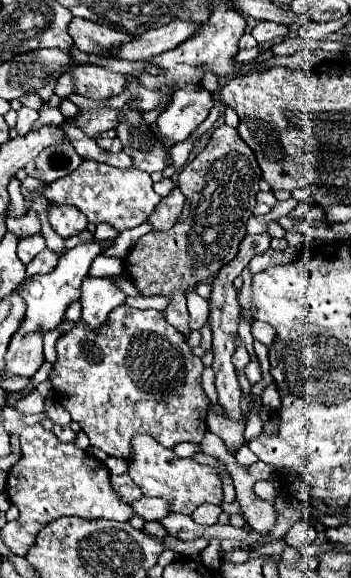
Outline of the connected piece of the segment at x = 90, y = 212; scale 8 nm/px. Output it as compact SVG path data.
M83 159L77 171L61 177L43 187L43 195L51 205L75 205L91 225L109 223L117 231L133 229L149 219L161 197L153 191L153 181L149 173L139 169L117 169L105 163Z

